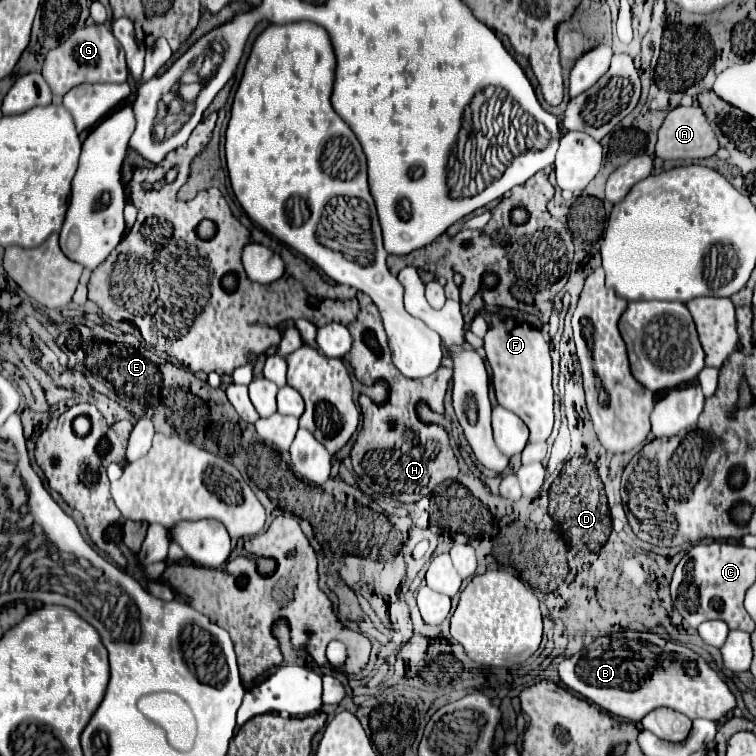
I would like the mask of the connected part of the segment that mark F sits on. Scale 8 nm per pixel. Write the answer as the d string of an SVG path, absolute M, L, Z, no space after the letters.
M492 312L490 328L484 336L484 350L492 372L492 384L498 404L512 410L530 430L528 442L548 440L554 424L554 392L552 392L552 358L548 342L538 328L516 318Z

